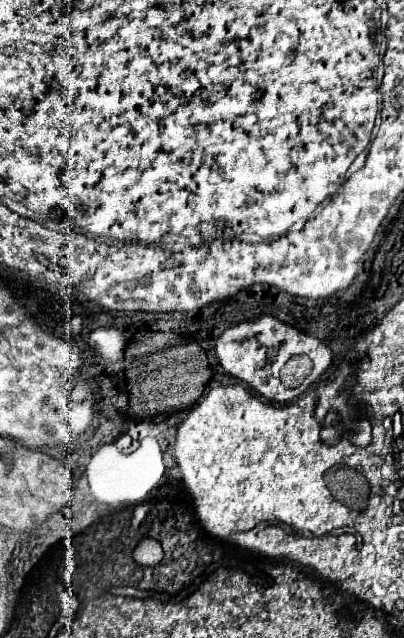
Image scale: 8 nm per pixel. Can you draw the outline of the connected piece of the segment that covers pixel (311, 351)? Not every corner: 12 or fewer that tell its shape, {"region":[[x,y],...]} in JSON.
{"region":[[270,314],[226,328],[214,352],[266,400],[296,400],[332,360]]}

